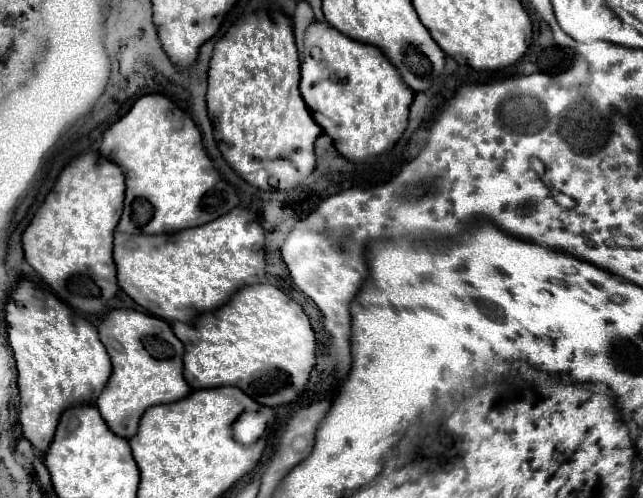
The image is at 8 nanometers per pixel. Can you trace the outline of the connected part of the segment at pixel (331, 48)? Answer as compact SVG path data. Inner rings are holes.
M313 23L305 33L305 59L301 65L301 95L311 111L315 123L323 129L325 135L333 139L333 145L339 155L353 163L367 163L369 159L381 157L393 149L407 129L409 107L415 99L415 93L405 87L401 75L393 65L381 55L373 45L357 43L343 33L339 33L329 23Z

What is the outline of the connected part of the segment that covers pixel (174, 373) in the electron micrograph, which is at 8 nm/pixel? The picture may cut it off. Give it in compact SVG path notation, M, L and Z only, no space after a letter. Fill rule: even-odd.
M113 309L103 317L99 337L111 357L113 375L97 399L97 409L115 435L131 439L137 433L141 415L149 407L175 403L191 393L183 379L181 361L185 349L167 321L133 309ZM151 353L161 353L161 359L155 359Z

